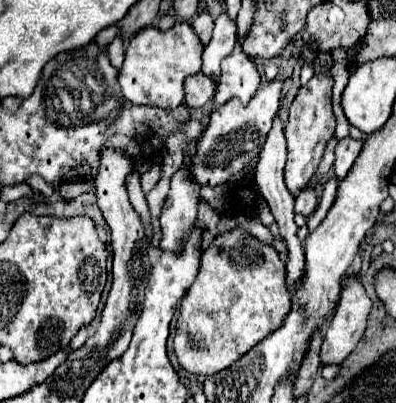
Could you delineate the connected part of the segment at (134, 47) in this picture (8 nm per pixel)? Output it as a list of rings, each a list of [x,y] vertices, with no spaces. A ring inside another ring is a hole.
[[[177,20],[177,24],[171,30],[159,30],[159,28],[145,28],[137,32],[125,52],[123,68],[119,70],[119,84],[121,94],[141,106],[157,106],[165,110],[173,110],[183,102],[185,90],[183,82],[187,76],[201,72],[201,52],[205,50],[205,44],[195,34],[189,22]]]

